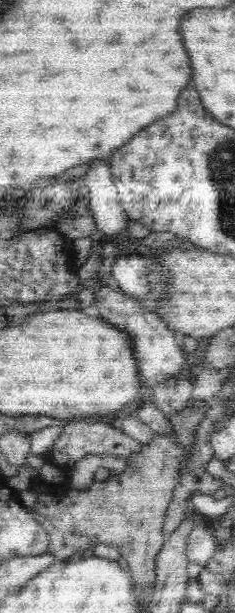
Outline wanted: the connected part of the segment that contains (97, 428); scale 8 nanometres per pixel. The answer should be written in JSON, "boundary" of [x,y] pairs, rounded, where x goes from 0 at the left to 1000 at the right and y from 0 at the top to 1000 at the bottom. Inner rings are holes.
{"boundary":[[[357,684],[294,685],[264,698],[264,706],[243,713],[221,729],[243,763],[311,760],[319,754],[387,741],[472,742],[515,749],[540,749],[566,737],[591,737],[604,724],[523,706],[519,700],[489,700],[472,690],[370,690]]]}

